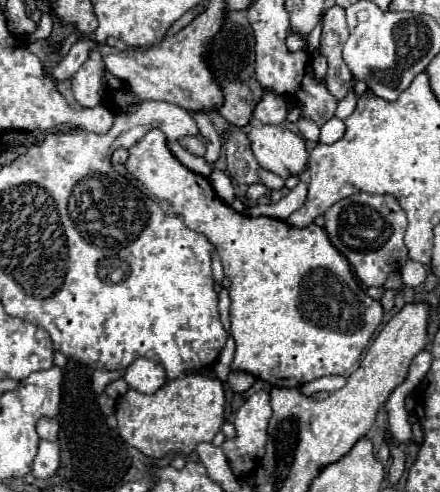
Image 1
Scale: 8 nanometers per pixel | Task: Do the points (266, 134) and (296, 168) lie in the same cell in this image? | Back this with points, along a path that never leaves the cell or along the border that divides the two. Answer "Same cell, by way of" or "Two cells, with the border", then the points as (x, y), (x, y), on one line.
Same cell, by way of (280, 154)

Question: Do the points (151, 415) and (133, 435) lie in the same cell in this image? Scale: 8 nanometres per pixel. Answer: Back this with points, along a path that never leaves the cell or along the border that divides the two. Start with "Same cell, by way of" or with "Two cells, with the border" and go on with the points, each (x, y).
Same cell, by way of (144, 427)

